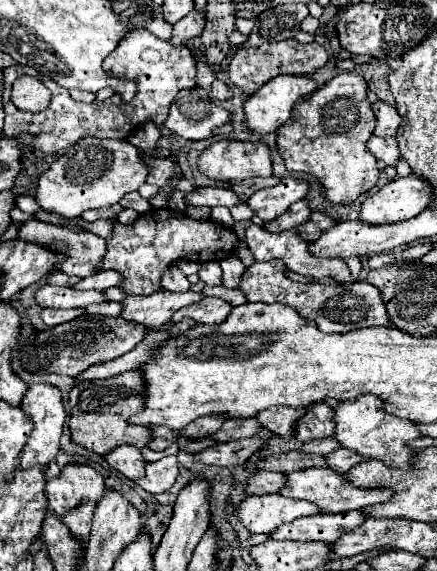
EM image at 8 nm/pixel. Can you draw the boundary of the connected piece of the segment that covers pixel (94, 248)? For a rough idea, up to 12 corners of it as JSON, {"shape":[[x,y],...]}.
{"shape":[[28,220],[18,238],[68,254],[56,268],[86,278],[106,240]]}

